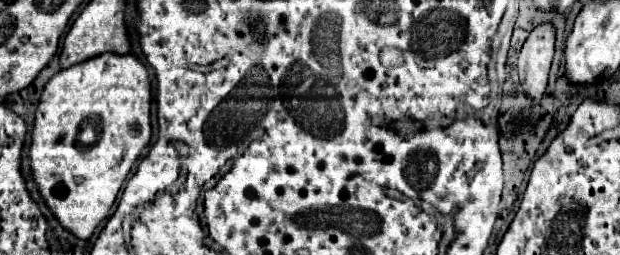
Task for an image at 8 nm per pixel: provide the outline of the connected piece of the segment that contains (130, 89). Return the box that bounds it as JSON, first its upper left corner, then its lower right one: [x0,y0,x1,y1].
[30,53,150,239]

